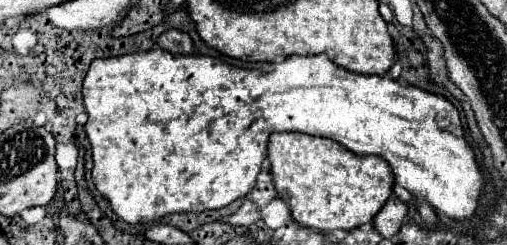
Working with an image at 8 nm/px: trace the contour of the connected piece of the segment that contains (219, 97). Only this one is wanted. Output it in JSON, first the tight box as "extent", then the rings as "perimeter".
{"extent":[83,49,483,225],"perimeter":[[[153,49],[153,51],[137,51],[121,57],[109,57],[109,59],[95,59],[87,71],[85,83],[83,83],[83,99],[85,99],[85,109],[89,113],[89,121],[85,125],[85,133],[91,141],[93,147],[93,181],[99,189],[99,193],[113,205],[113,211],[129,225],[149,225],[159,217],[171,215],[171,213],[183,213],[183,211],[207,211],[207,209],[221,209],[229,203],[233,203],[239,197],[245,197],[253,187],[257,173],[261,171],[261,163],[267,157],[267,143],[269,135],[273,131],[299,131],[307,135],[317,135],[317,137],[327,137],[349,151],[357,155],[381,155],[385,161],[389,161],[393,173],[395,173],[395,183],[405,187],[409,193],[415,197],[423,199],[429,203],[433,209],[443,211],[451,219],[469,219],[479,207],[479,195],[483,189],[483,177],[481,171],[475,163],[473,149],[465,141],[465,133],[461,127],[459,111],[445,99],[433,93],[427,93],[419,87],[407,87],[401,85],[393,79],[385,79],[379,75],[357,75],[349,73],[347,69],[341,69],[329,61],[327,55],[297,55],[297,57],[287,57],[285,63],[273,63],[269,71],[259,71],[259,69],[241,69],[233,67],[227,63],[221,63],[215,57],[209,55],[173,55],[163,49]]]}

